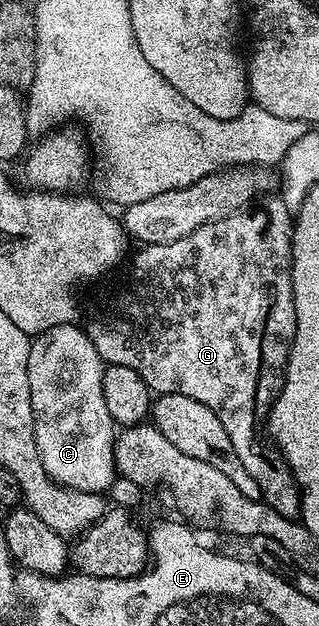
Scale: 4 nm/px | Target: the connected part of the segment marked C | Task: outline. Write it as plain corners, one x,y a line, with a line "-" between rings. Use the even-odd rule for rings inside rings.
75,323
59,324
50,330
39,333
28,345
28,377
30,378
30,402
32,403
32,417
34,418
34,438
38,446
38,454
42,458
42,466
54,483
61,484
64,488
73,488
79,492
99,492
104,494
111,489
113,481
118,476
116,459
114,458
118,428
110,418
110,410
106,410
106,394
102,394
105,362
98,354
91,335
87,331
83,332
82,329
76,327

